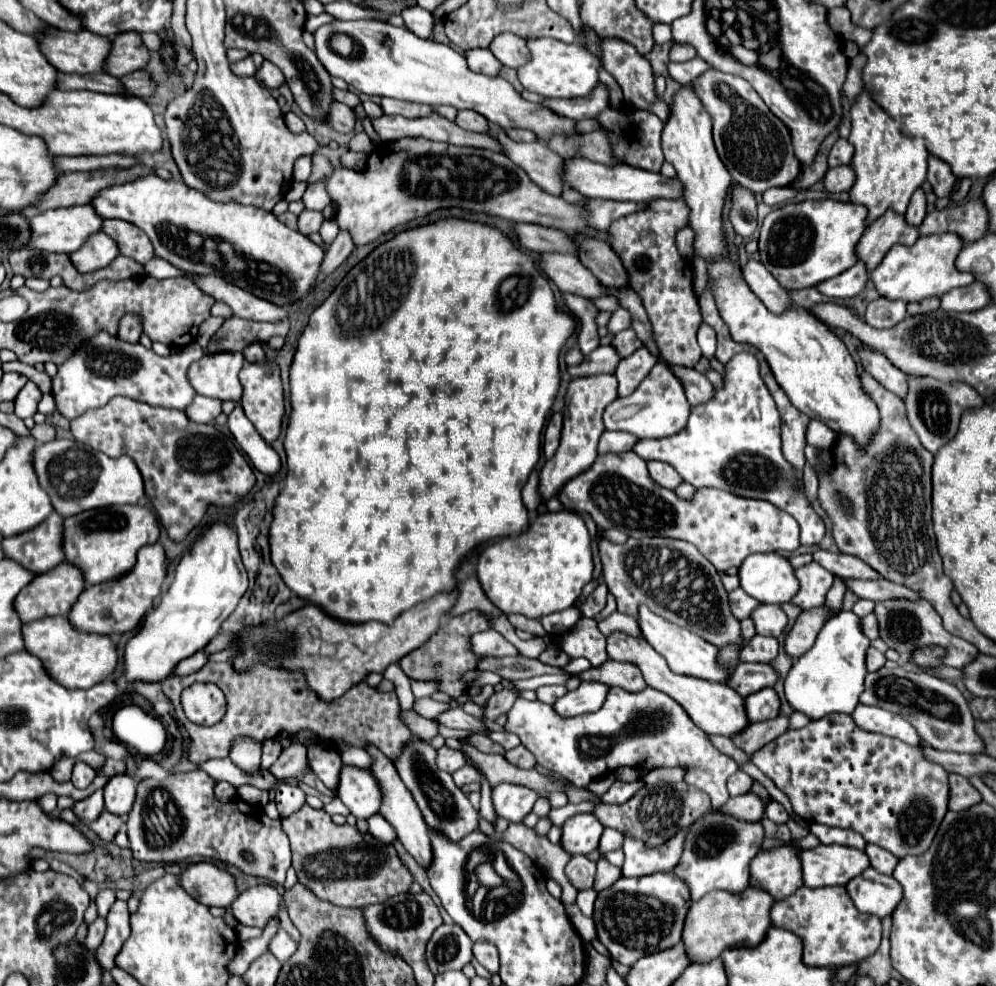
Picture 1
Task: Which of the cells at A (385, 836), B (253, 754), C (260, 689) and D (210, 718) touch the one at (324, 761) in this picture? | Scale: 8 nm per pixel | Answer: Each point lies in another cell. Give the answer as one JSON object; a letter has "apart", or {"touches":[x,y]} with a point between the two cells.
{"A":"apart","B":"apart","C":{"touches":[326,746]},"D":"apart"}

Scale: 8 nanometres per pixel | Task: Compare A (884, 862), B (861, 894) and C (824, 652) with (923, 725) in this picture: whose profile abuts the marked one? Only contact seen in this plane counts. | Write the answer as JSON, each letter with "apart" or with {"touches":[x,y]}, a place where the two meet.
{"A":"apart","B":"apart","C":{"touches":[863,687]}}

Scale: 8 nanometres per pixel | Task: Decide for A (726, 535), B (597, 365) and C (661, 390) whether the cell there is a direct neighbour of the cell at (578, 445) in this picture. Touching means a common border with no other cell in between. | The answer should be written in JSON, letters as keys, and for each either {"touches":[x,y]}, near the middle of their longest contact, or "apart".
{"A":{"touches":[577,474]},"B":{"touches":[594,374]},"C":{"touches":[604,411]}}

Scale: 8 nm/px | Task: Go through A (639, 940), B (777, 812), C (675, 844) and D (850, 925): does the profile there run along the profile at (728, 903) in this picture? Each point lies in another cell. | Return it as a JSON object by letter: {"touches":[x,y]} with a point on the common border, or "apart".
{"A":{"touches":[684,921]},"B":"apart","C":"apart","D":{"touches":[770,911]}}

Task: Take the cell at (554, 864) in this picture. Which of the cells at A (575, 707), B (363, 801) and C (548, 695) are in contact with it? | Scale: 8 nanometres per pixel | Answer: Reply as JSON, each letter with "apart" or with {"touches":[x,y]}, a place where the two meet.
{"A":"apart","B":"apart","C":"apart"}

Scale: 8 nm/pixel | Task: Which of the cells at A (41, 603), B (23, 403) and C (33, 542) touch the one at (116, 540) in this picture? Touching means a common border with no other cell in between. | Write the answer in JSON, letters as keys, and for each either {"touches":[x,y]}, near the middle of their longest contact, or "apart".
{"A":{"touches":[79,570]},"B":"apart","C":{"touches":[62,539]}}

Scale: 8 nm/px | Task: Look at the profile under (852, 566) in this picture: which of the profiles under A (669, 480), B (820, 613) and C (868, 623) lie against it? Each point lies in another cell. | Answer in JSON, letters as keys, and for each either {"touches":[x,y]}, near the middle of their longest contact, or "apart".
{"A":"apart","B":"apart","C":"apart"}

